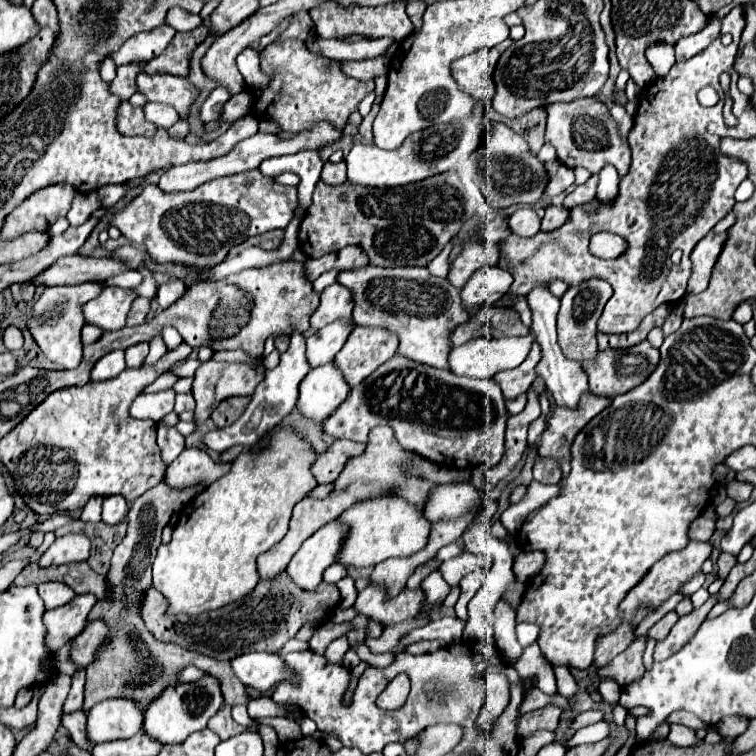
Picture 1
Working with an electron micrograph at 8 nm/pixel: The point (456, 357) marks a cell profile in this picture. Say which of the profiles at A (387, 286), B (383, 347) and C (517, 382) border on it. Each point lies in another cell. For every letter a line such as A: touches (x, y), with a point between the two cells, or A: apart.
A: touches (447, 357)
B: apart
C: touches (518, 364)

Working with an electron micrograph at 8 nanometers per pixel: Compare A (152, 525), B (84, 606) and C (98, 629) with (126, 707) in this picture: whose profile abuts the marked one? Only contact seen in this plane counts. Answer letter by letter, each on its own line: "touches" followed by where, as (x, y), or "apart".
A: touches (118, 698)
B: apart
C: apart

